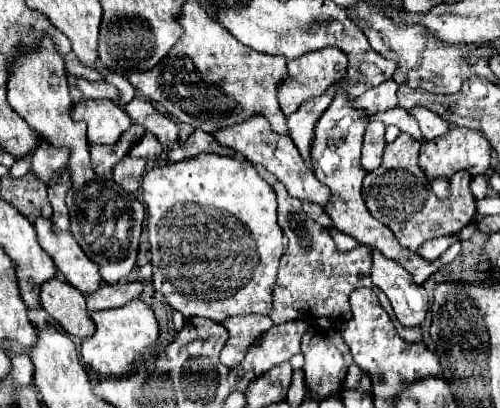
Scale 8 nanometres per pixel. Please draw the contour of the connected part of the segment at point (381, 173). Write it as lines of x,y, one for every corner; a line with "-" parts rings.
401,133
393,143
385,147
381,167
375,169
375,173
367,173
363,181
363,201
369,213
385,227
389,227
397,237
397,241
411,251
417,251
429,239
455,235
467,223
471,223
477,213
475,199
469,189
471,183
469,173
459,171
453,177
449,187
451,193
445,201
435,197
431,185
427,183
427,177
423,177
423,171
417,165
419,147
421,147
419,141
415,141
407,133

